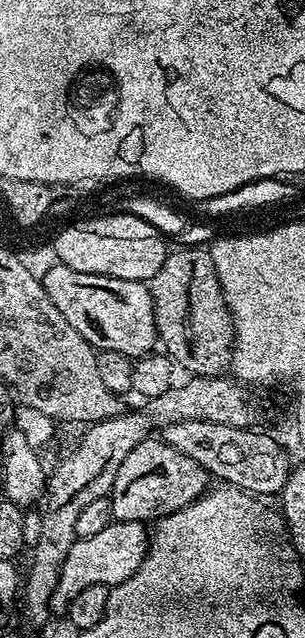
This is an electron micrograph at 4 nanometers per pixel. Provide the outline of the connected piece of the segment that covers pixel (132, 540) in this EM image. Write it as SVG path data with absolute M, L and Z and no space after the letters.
M112 520L111 524L105 527L105 531L97 531L97 535L75 540L73 547L69 547L69 555L65 555L65 567L61 567L57 591L53 591L52 614L66 614L73 599L77 599L77 594L85 591L85 587L90 585L114 587L134 575L147 557L149 548L149 533L143 529L146 528L141 521Z

